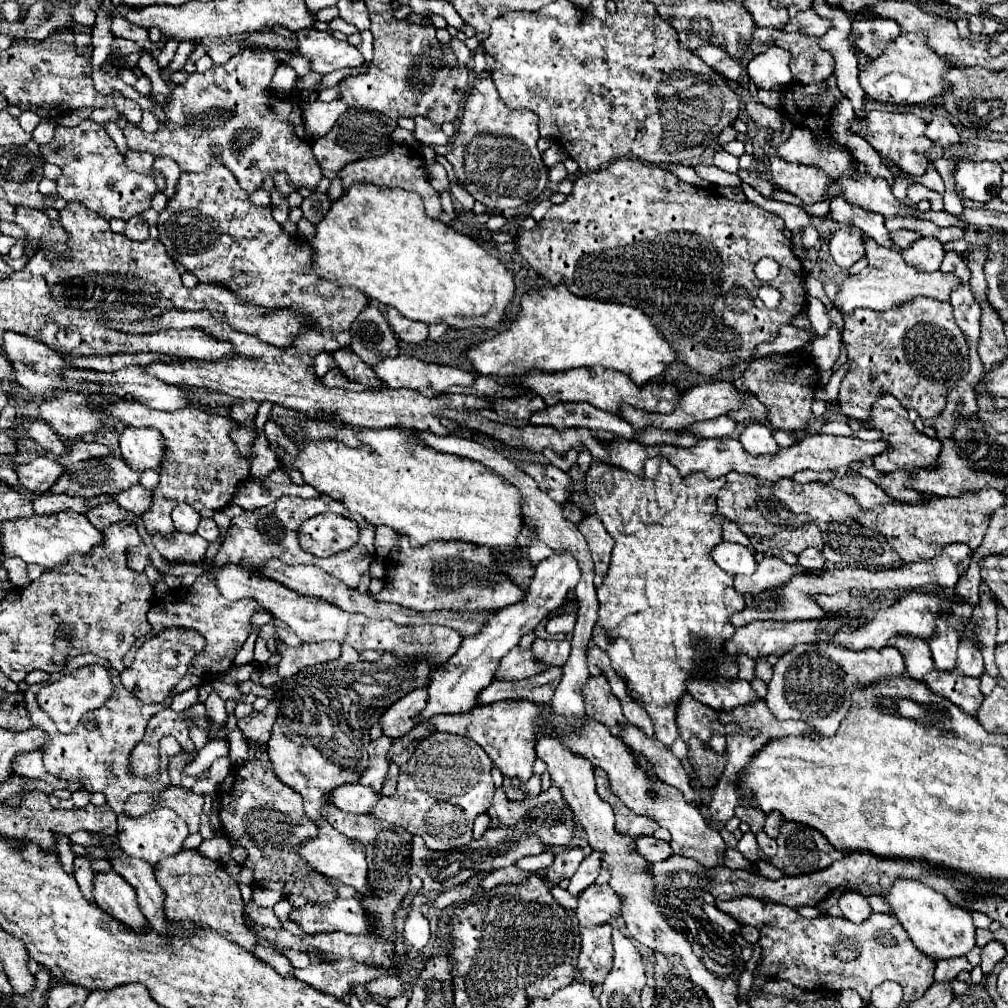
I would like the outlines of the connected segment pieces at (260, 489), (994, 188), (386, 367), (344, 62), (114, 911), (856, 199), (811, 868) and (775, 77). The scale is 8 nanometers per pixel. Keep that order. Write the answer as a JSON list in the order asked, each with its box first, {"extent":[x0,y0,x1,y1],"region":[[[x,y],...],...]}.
[{"extent":[230,467,320,511],"region":[[[278,467],[272,473],[268,473],[264,477],[264,481],[254,479],[254,477],[246,477],[234,489],[230,503],[242,507],[244,511],[252,511],[252,509],[258,509],[258,507],[266,507],[266,505],[274,503],[276,499],[280,499],[284,495],[296,495],[296,497],[310,499],[310,497],[318,497],[320,493],[314,491],[314,487],[296,485],[290,479],[288,471],[284,467]]]},{"extent":[952,161,1002,203],"region":[[[960,161],[954,167],[952,175],[956,181],[956,193],[962,199],[986,203],[992,195],[998,195],[1002,169],[998,163],[992,161]]]},{"extent":[374,355,474,397],"region":[[[400,355],[396,359],[384,359],[376,363],[374,373],[378,379],[386,381],[390,389],[418,389],[426,397],[440,397],[452,385],[472,385],[474,375],[460,371],[456,367],[424,363],[416,357]]]},{"extent":[296,29,364,75],"region":[[[302,29],[296,33],[298,49],[302,57],[310,61],[310,71],[326,75],[342,67],[360,67],[364,65],[364,57],[356,47],[348,41],[334,39],[328,31]]]},{"extent":[92,873,146,929],"region":[[[96,873],[92,895],[94,901],[114,919],[130,925],[132,929],[140,929],[146,925],[146,917],[138,909],[134,889],[118,873]]]},{"extent":[836,175,908,217],"region":[[[862,175],[858,179],[854,177],[840,177],[836,179],[840,183],[844,197],[862,209],[882,213],[884,217],[894,217],[894,215],[908,215],[906,205],[902,205],[898,199],[894,199],[890,185],[884,179],[870,179],[870,175]]]},{"extent":[770,823,844,875],"region":[[[782,823],[776,843],[778,853],[770,859],[770,863],[784,871],[784,875],[822,871],[844,857],[842,851],[830,847],[822,833],[800,823]]]},{"extent":[746,47,792,89],"region":[[[778,47],[752,57],[746,65],[746,75],[756,83],[758,89],[772,89],[774,85],[788,85],[792,81],[790,73],[790,53]]]}]

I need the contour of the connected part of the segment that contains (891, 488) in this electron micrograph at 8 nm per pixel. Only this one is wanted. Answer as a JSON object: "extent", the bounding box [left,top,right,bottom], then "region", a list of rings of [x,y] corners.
{"extent":[874,471,932,503],"region":[[[892,471],[890,475],[882,475],[874,483],[878,483],[878,487],[882,487],[882,491],[888,491],[890,497],[894,497],[898,501],[906,501],[906,503],[916,503],[920,499],[932,497],[932,495],[924,495],[924,493],[918,493],[914,489],[904,487],[906,479],[908,479],[906,475],[908,475],[908,471]]]}

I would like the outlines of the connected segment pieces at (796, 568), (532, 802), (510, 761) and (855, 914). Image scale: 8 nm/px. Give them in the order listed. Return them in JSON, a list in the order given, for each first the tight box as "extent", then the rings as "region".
[{"extent":[734,557,806,595],"region":[[[764,557],[754,575],[734,575],[734,589],[740,595],[758,595],[770,587],[780,587],[798,573],[806,573],[800,565],[788,565],[778,557]]]},{"extent":[488,787,578,845],"region":[[[498,787],[496,793],[494,793],[492,807],[488,809],[488,815],[498,819],[502,825],[512,825],[512,827],[518,821],[524,821],[524,825],[528,829],[532,829],[548,845],[570,845],[570,841],[574,837],[574,831],[576,831],[576,823],[578,823],[574,819],[574,813],[570,811],[570,805],[562,799],[562,793],[556,787],[550,787],[548,791],[540,793],[538,797],[524,799],[524,801],[510,801],[504,795],[502,787]]]},{"extent":[388,701,540,783],"region":[[[496,701],[490,705],[476,707],[474,711],[466,715],[438,715],[430,721],[424,721],[422,725],[416,725],[408,735],[396,739],[388,751],[388,759],[394,753],[402,753],[414,739],[422,739],[430,735],[432,731],[442,731],[442,733],[454,733],[462,737],[470,737],[476,741],[492,759],[492,763],[502,771],[504,777],[518,777],[520,783],[526,783],[532,777],[532,765],[536,761],[536,749],[534,749],[534,731],[536,731],[536,721],[540,719],[540,709],[532,701]]]},{"extent":[838,891,874,923],"region":[[[854,891],[842,893],[838,905],[840,905],[844,917],[848,921],[856,921],[856,923],[862,923],[866,917],[870,917],[874,913],[872,907],[868,905],[868,901],[860,893],[854,893]]]}]

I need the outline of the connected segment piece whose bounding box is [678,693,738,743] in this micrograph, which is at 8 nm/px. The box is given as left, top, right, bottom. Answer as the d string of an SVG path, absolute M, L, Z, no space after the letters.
M690 693L682 695L678 703L678 733L688 743L692 735L698 735L700 741L708 741L712 737L712 731L718 731L722 735L738 731L734 725L722 725L718 721L718 713L704 703L698 703Z

